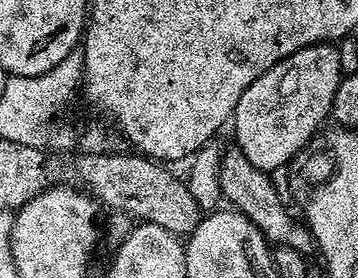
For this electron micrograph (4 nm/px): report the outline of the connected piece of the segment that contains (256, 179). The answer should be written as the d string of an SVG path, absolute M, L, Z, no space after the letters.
M237 149L227 150L222 156L220 165L220 189L222 190L223 200L233 210L239 211L241 215L248 217L255 223L267 242L274 247L287 247L296 249L296 253L310 257L316 251L314 235L305 222L293 219L289 215L288 207L281 203L280 197L277 196L276 187L271 179L271 172L262 171L248 157Z

